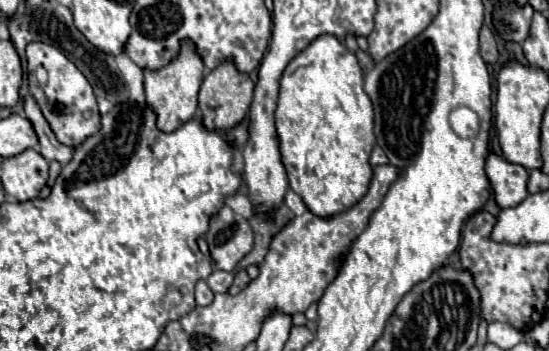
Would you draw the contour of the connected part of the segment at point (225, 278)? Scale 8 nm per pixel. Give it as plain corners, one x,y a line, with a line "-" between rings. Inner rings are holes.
213,270
213,274
205,280
209,284
209,288
213,292
227,292
227,288
233,282
233,272
225,272
225,270

